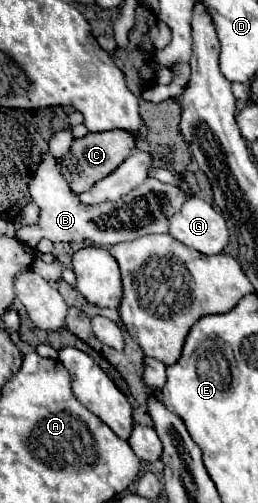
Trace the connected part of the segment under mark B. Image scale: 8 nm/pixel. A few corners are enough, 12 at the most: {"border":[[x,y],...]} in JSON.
{"border":[[45,157],[31,199],[41,217],[17,239],[111,247],[167,233],[187,199],[147,177],[117,201],[83,205]]}

